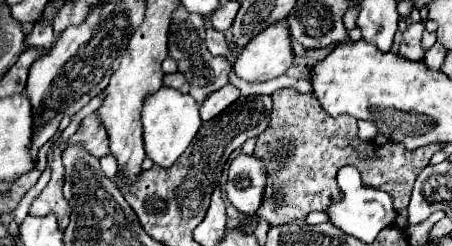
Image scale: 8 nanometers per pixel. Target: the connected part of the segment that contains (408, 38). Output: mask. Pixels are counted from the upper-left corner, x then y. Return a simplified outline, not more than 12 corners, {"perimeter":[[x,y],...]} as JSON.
{"perimeter":[[421,23],[407,27],[399,57],[419,61],[423,55]]}

